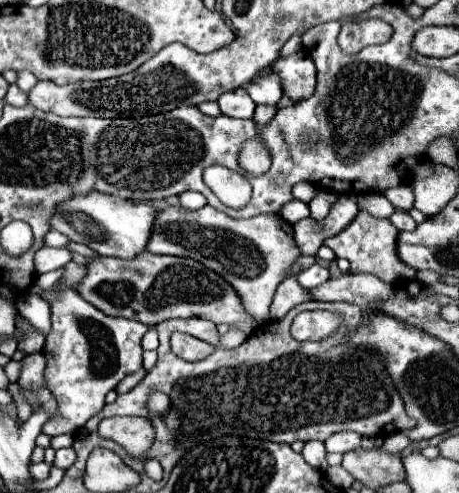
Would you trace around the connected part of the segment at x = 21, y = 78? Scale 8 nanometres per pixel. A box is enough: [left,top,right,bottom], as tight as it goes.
[16,71,36,91]

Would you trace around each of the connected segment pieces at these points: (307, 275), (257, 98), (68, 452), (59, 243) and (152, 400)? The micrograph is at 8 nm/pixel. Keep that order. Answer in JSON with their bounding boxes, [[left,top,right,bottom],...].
[[296,263,330,289],[248,71,282,105],[54,447,76,469],[44,231,70,247],[146,393,170,417]]

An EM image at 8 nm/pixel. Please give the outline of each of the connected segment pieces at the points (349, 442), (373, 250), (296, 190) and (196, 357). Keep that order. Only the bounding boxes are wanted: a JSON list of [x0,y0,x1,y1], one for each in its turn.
[[324,431,362,453],[324,209,416,283],[292,181,316,203],[170,333,214,361]]

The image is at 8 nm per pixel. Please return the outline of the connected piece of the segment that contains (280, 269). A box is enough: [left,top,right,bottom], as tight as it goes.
[146,205,300,323]

